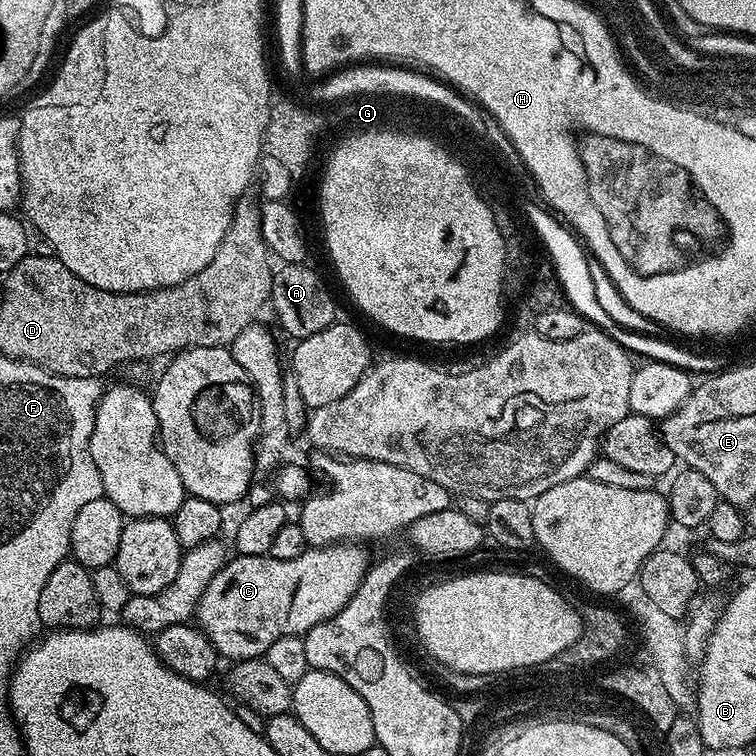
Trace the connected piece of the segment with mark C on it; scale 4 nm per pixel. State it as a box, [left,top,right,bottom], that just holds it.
[195,542,370,662]

